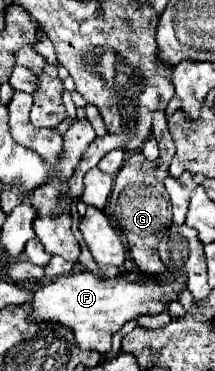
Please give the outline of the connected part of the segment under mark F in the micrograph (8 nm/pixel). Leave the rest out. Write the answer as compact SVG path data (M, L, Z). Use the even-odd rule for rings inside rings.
M73 272L59 276L31 292L31 322L57 322L73 330L83 350L97 350L107 354L111 348L111 336L121 330L123 324L149 312L161 312L167 302L177 298L177 292L185 288L183 278L171 274L169 280L153 280L153 276L141 272L125 272L117 278L99 278L93 272Z

